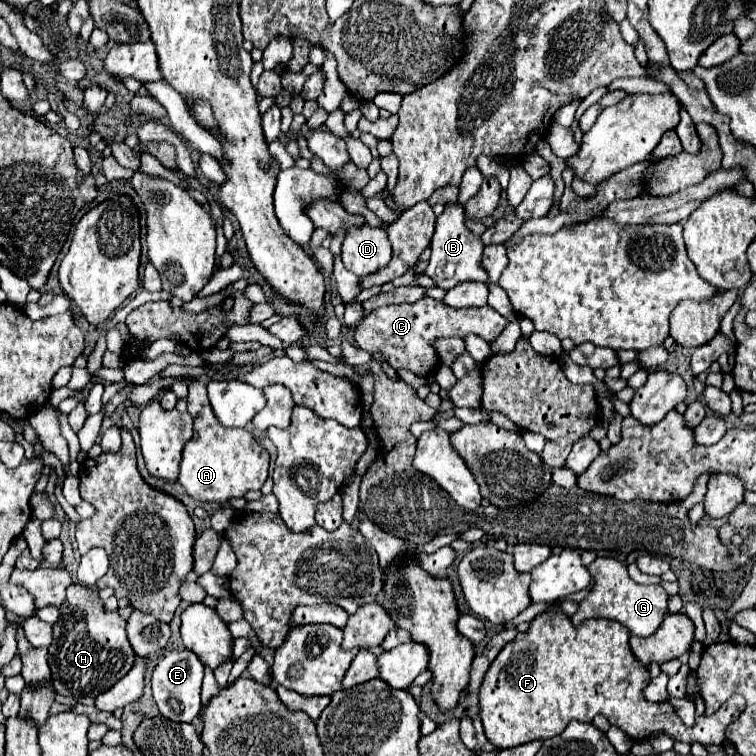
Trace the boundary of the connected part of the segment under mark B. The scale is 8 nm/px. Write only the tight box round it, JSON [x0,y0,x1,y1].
[426,203,488,291]

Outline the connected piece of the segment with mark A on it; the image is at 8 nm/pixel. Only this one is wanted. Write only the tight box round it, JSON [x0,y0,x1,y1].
[180,381,268,505]

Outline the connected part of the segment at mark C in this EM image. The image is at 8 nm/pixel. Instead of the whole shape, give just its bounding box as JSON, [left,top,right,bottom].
[354,297,508,377]

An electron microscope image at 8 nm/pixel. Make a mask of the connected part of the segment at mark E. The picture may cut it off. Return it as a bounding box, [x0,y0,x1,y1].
[152,649,204,723]

